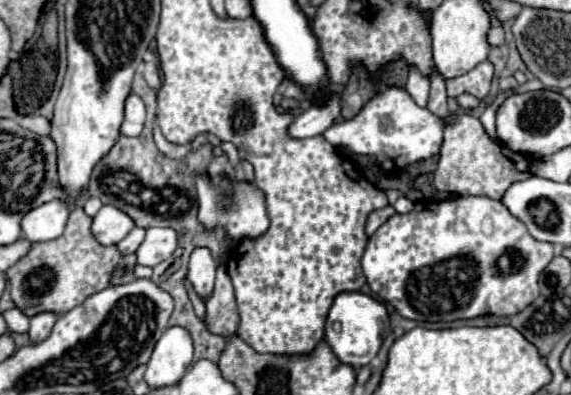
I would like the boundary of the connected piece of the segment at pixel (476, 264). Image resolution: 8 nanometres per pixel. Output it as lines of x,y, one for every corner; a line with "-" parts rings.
458,196
444,202
420,202
408,214
390,216
368,238
360,262
370,290
380,300
390,302
400,316
418,322
452,322
486,314
514,316
522,312
540,296
538,276
552,256
554,246
530,238
526,226
522,226
522,222
514,218
500,200
488,196

